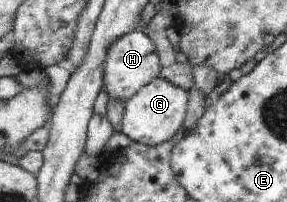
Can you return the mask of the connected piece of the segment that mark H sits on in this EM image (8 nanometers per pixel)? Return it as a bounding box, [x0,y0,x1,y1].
[102,29,163,104]

